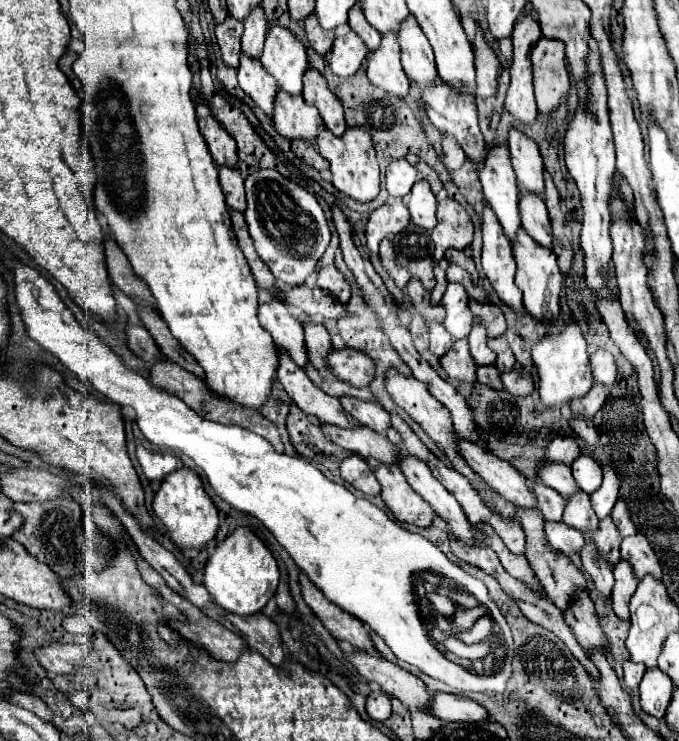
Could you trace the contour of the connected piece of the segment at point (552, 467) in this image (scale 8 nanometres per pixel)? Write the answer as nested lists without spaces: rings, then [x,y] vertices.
[[[544,462],[538,468],[538,476],[544,484],[548,484],[550,488],[554,488],[558,494],[562,494],[564,498],[570,498],[574,494],[580,492],[570,468],[566,464],[548,464]]]

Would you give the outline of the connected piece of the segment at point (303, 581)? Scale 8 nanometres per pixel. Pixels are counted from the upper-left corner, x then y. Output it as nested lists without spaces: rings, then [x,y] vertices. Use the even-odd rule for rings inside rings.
[[[300,574],[300,590],[306,604],[312,608],[312,612],[320,618],[320,622],[336,640],[348,642],[360,650],[374,650],[368,630],[362,626],[362,622],[352,614],[344,612],[340,606],[326,600],[326,596],[308,580],[306,574]]]

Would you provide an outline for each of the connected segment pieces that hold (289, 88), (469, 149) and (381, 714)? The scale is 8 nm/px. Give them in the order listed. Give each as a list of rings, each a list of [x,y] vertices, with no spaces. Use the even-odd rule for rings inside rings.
[[[274,26],[268,30],[260,62],[282,92],[302,96],[302,78],[308,70],[308,58],[304,46],[286,28]]]
[[[436,78],[436,88],[432,92],[424,92],[422,94],[422,102],[426,108],[426,114],[432,122],[432,126],[442,134],[442,136],[452,136],[460,148],[466,152],[468,160],[476,166],[476,170],[480,170],[486,162],[486,142],[484,136],[480,132],[480,124],[478,124],[478,110],[474,100],[468,100],[468,96],[452,96],[452,92],[448,92],[448,86]]]
[[[372,692],[366,700],[366,710],[368,716],[376,722],[384,722],[390,718],[392,708],[390,708],[390,698],[384,692]]]

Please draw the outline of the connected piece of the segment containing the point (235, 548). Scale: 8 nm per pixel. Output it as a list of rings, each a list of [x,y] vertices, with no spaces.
[[[236,528],[222,544],[216,546],[204,570],[204,588],[208,590],[212,602],[224,612],[232,612],[238,616],[252,616],[260,612],[266,602],[276,594],[278,586],[278,564],[270,550],[262,544],[258,536],[254,536],[248,528]]]

